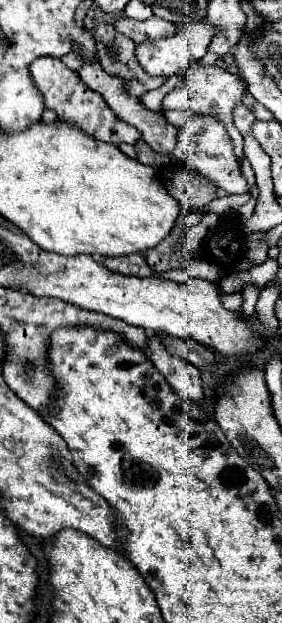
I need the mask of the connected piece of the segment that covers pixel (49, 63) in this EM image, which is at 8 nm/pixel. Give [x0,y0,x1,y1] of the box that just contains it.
[30,57,140,143]

